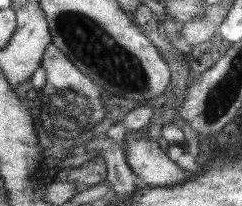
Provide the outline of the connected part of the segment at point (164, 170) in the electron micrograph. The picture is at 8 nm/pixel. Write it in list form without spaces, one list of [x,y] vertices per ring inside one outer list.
[[[132,131],[126,133],[127,144],[125,145],[125,154],[128,165],[131,166],[133,172],[138,174],[144,182],[152,186],[176,186],[176,184],[182,184],[186,178],[188,178],[190,172],[183,170],[175,163],[164,150],[164,144],[162,141],[154,142],[148,136],[149,132],[146,132],[143,138],[137,140],[131,140]]]

